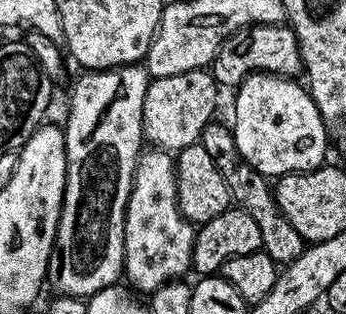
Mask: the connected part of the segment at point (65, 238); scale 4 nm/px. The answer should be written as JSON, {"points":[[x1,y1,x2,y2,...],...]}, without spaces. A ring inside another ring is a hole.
{"points":[[141,64,91,70,82,75,69,94,69,119,63,122,67,180,47,275,48,285,53,285,58,295,88,296,114,285,122,277,127,200,131,196,137,160,143,153,143,100,151,81,149,71]]}

